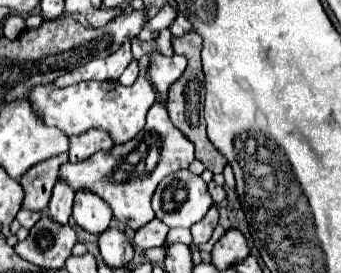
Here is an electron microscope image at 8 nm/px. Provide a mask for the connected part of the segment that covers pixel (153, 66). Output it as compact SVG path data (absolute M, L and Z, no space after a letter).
M160 53L150 55L150 81L160 93L160 103L166 105L168 101L168 89L170 85L184 73L186 69L186 57L172 55L164 57Z

